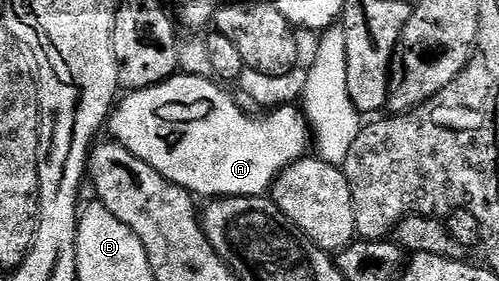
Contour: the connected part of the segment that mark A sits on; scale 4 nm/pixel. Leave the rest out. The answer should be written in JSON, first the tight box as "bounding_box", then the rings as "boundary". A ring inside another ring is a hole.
{"bounding_box":[108,72,312,200],"boundary":[[[179,72],[174,77],[169,78],[167,82],[161,82],[152,88],[144,88],[143,90],[127,93],[125,95],[126,99],[123,97],[115,105],[108,119],[108,130],[114,133],[111,134],[113,141],[120,143],[124,148],[128,148],[128,152],[132,152],[137,158],[144,160],[144,164],[156,168],[156,172],[160,172],[160,176],[164,176],[169,182],[176,184],[180,188],[189,190],[195,196],[201,196],[203,194],[206,200],[217,200],[220,198],[257,198],[265,195],[273,187],[274,181],[278,179],[278,174],[281,170],[288,168],[307,153],[306,145],[309,147],[312,142],[311,128],[306,121],[306,115],[294,104],[271,109],[266,114],[267,118],[250,118],[254,116],[239,108],[235,95],[233,93],[229,94],[226,90],[229,89],[223,88],[217,81],[211,80],[209,77],[199,78],[196,75]]]}

